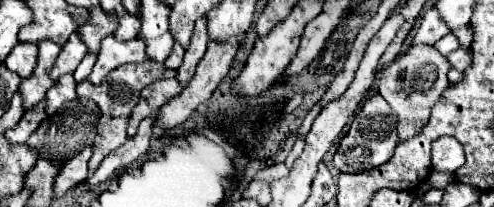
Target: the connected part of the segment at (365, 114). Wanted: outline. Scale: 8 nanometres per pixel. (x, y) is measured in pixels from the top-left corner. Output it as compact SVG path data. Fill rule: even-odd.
M374 93L368 101L364 101L364 105L360 107L358 115L350 125L350 131L340 141L340 147L334 155L334 167L340 169L342 173L362 173L390 161L398 145L396 123L398 123L398 117L390 109L386 99L380 93Z

